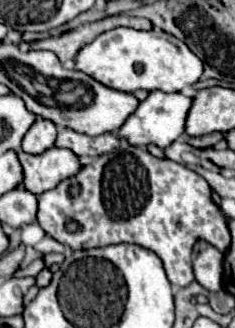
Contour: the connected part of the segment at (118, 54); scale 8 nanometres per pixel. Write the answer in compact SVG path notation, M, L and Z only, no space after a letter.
M115 28L101 34L97 40L93 40L93 44L81 48L75 68L89 74L107 88L121 92L181 92L185 86L199 82L203 74L203 62L187 48L185 42L169 36L163 30L137 32L133 28Z

